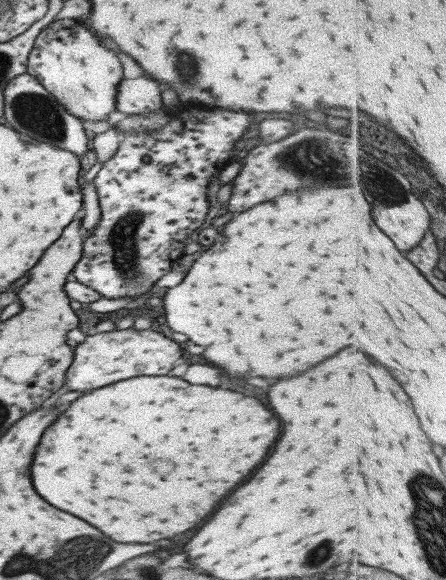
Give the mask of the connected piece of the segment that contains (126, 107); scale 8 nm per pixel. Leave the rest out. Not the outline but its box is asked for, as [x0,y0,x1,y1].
[116,76,163,115]

